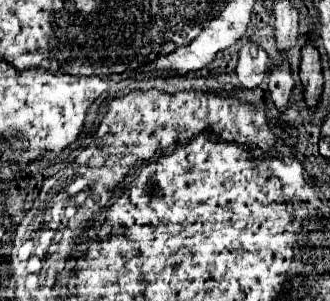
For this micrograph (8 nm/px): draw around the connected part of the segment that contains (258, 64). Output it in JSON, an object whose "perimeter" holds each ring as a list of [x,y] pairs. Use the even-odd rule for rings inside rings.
{"perimeter":[[[246,42],[238,54],[236,74],[244,88],[256,88],[264,82],[268,70],[268,54],[254,42]]]}

